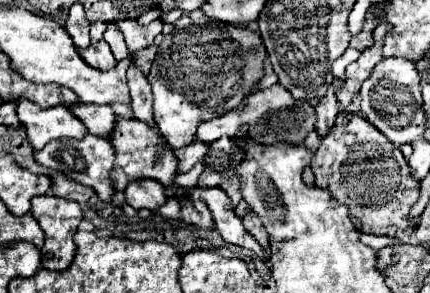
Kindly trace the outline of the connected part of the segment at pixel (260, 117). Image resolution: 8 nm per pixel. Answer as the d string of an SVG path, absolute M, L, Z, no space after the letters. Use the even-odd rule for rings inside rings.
M275 84L267 90L259 90L247 96L237 108L225 112L223 116L203 122L197 128L197 140L205 144L213 144L223 136L233 138L241 126L249 126L249 138L257 142L271 144L275 140L281 140L285 144L301 144L305 136L315 130L315 110L309 104L297 104L297 100L293 100L293 96L285 92L285 88Z

